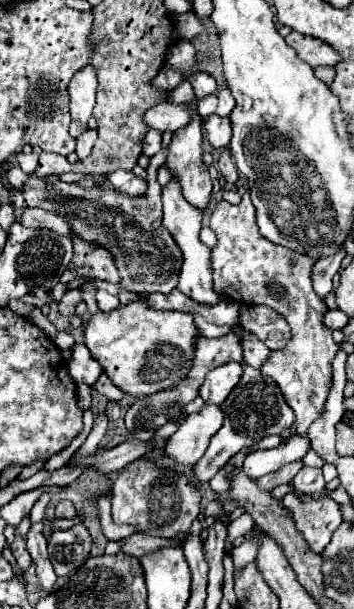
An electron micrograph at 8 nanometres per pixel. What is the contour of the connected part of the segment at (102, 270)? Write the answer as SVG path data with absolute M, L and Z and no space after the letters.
M74 236L74 258L72 264L68 264L66 272L60 276L60 282L68 282L76 276L90 276L90 278L102 278L108 282L118 282L116 266L110 258L110 252L100 250L98 246L90 246L78 236Z

